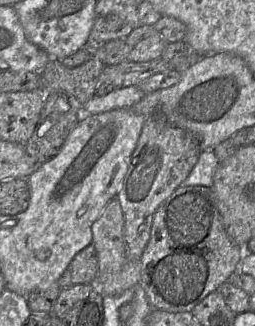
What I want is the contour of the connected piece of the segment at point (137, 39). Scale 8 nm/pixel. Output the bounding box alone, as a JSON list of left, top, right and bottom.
[126,25,167,62]

